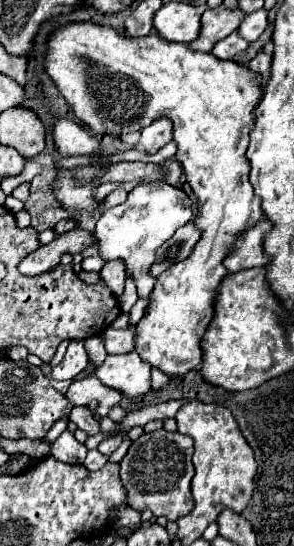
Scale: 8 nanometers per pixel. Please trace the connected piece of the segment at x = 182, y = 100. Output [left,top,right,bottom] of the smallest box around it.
[44,21,262,375]

